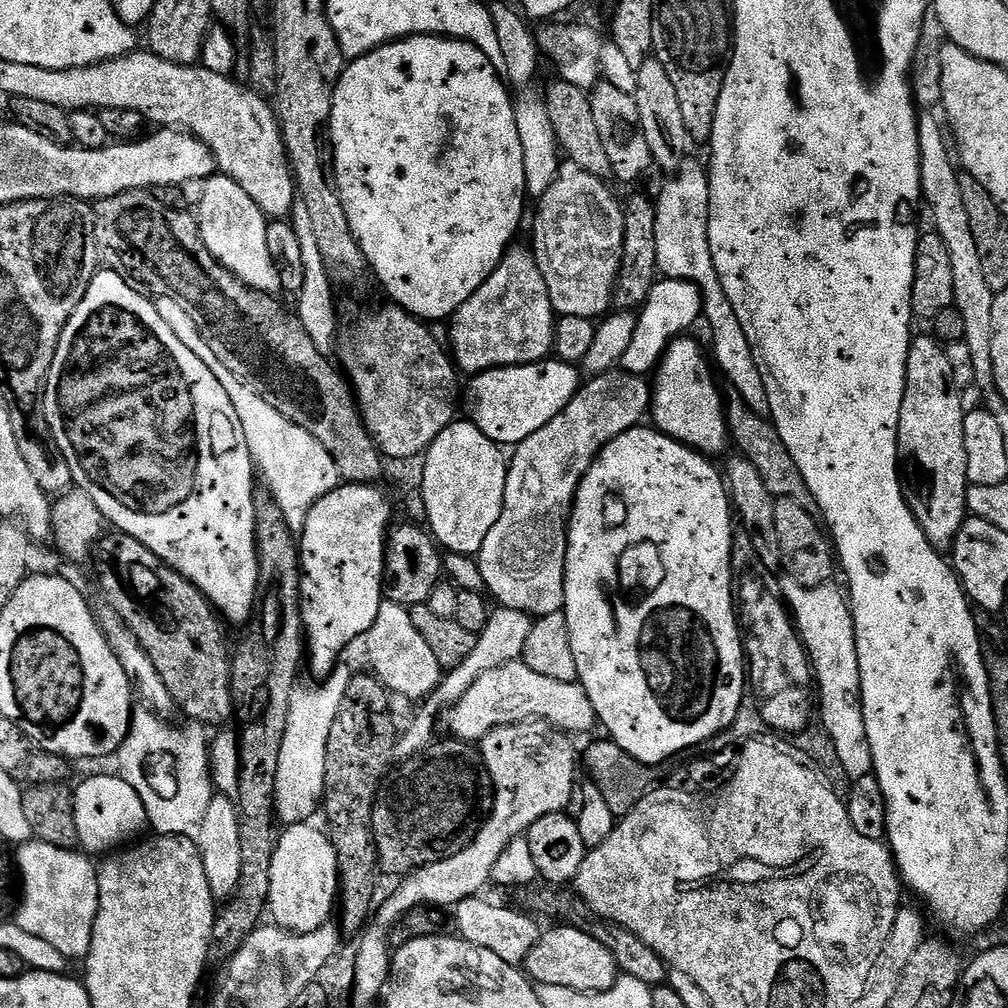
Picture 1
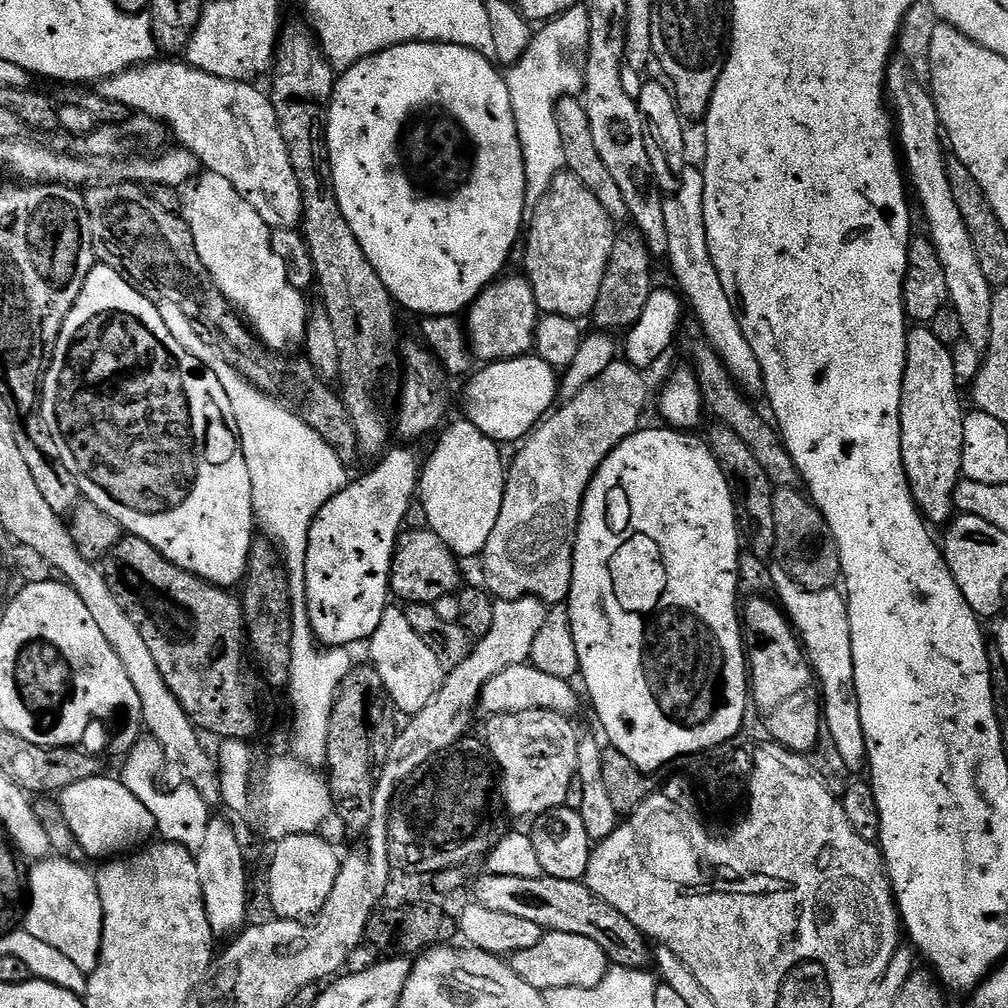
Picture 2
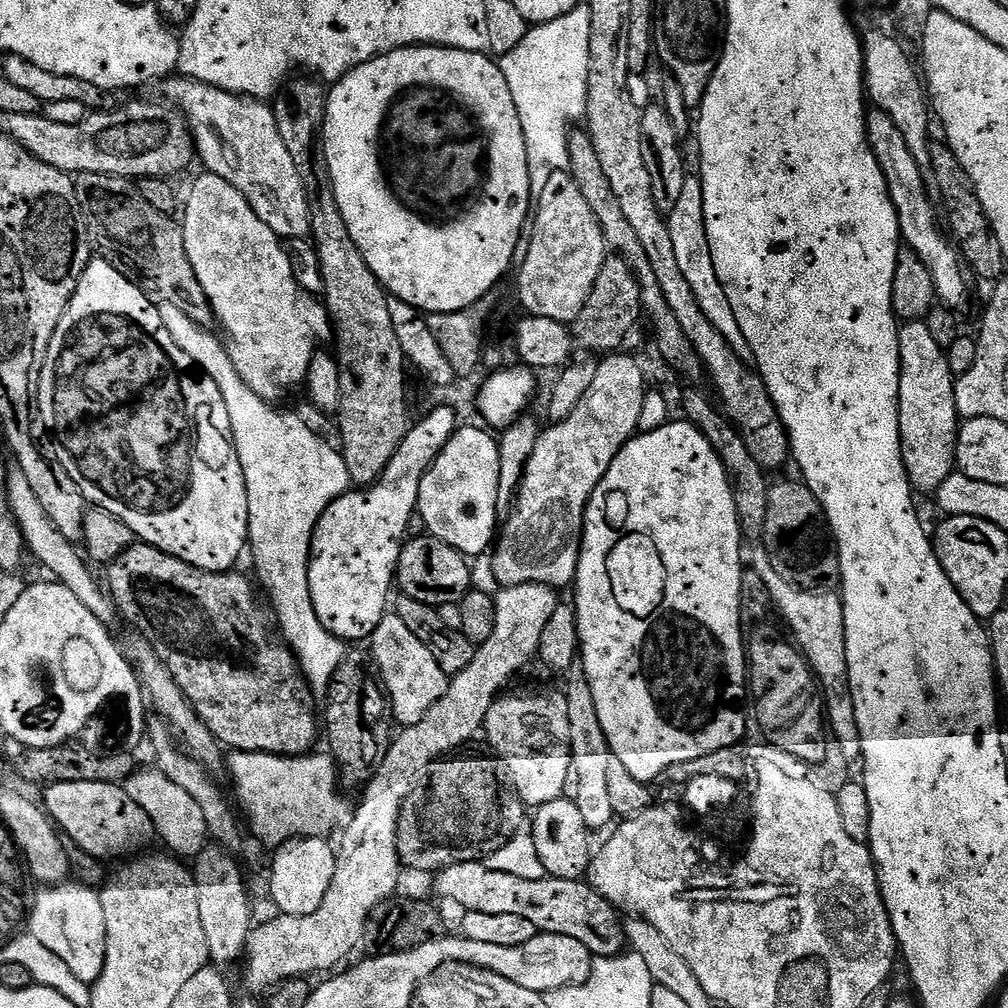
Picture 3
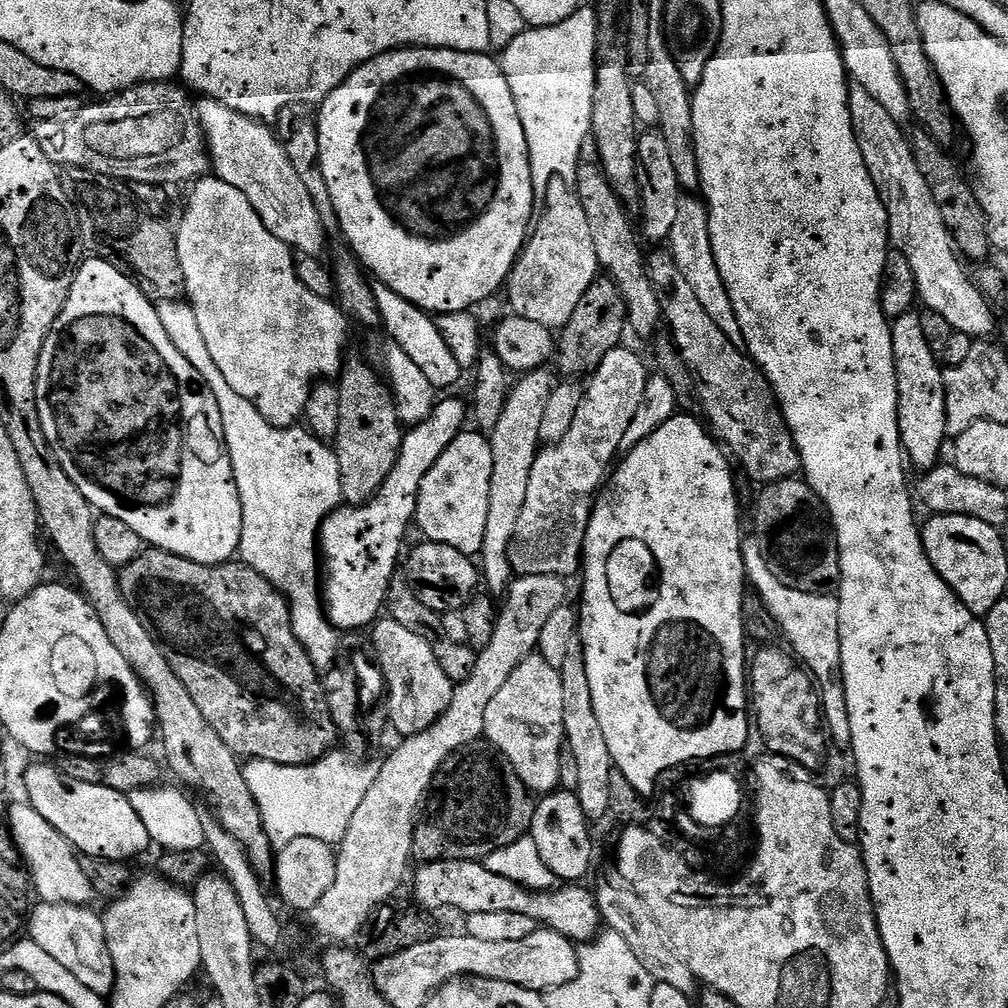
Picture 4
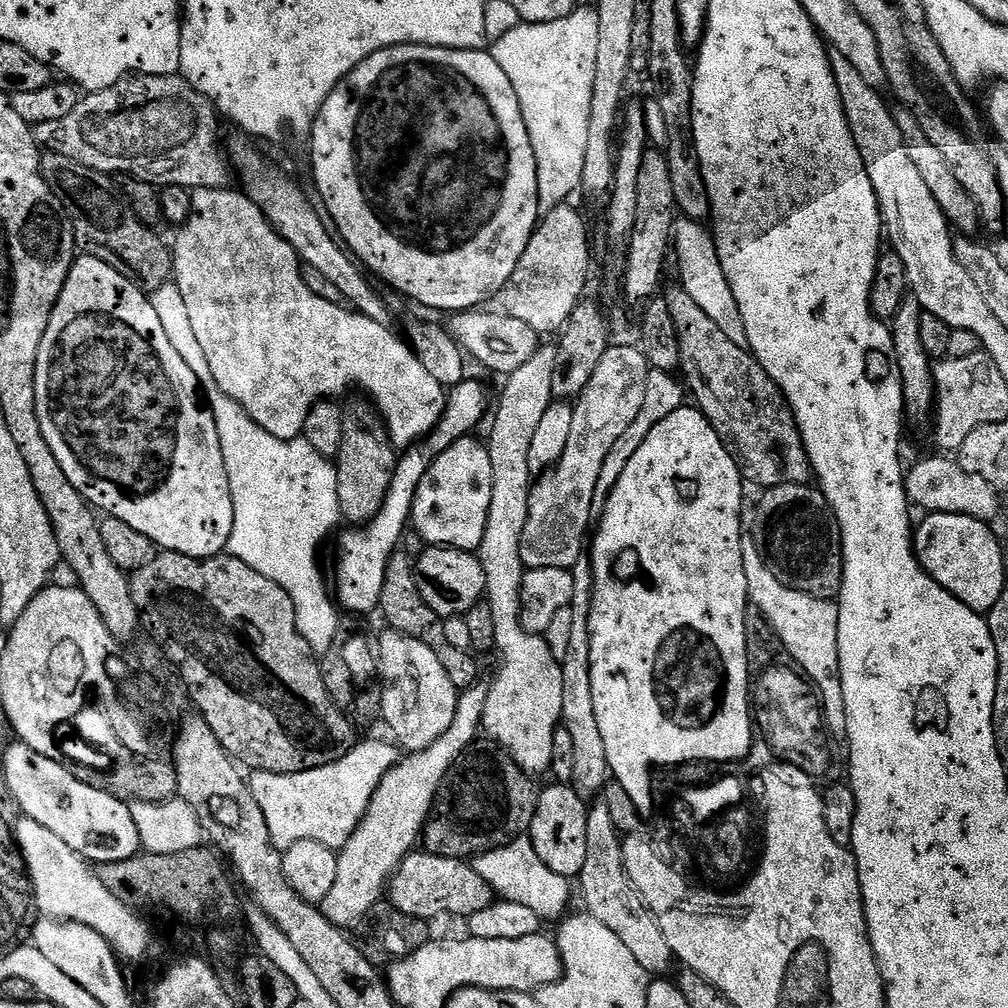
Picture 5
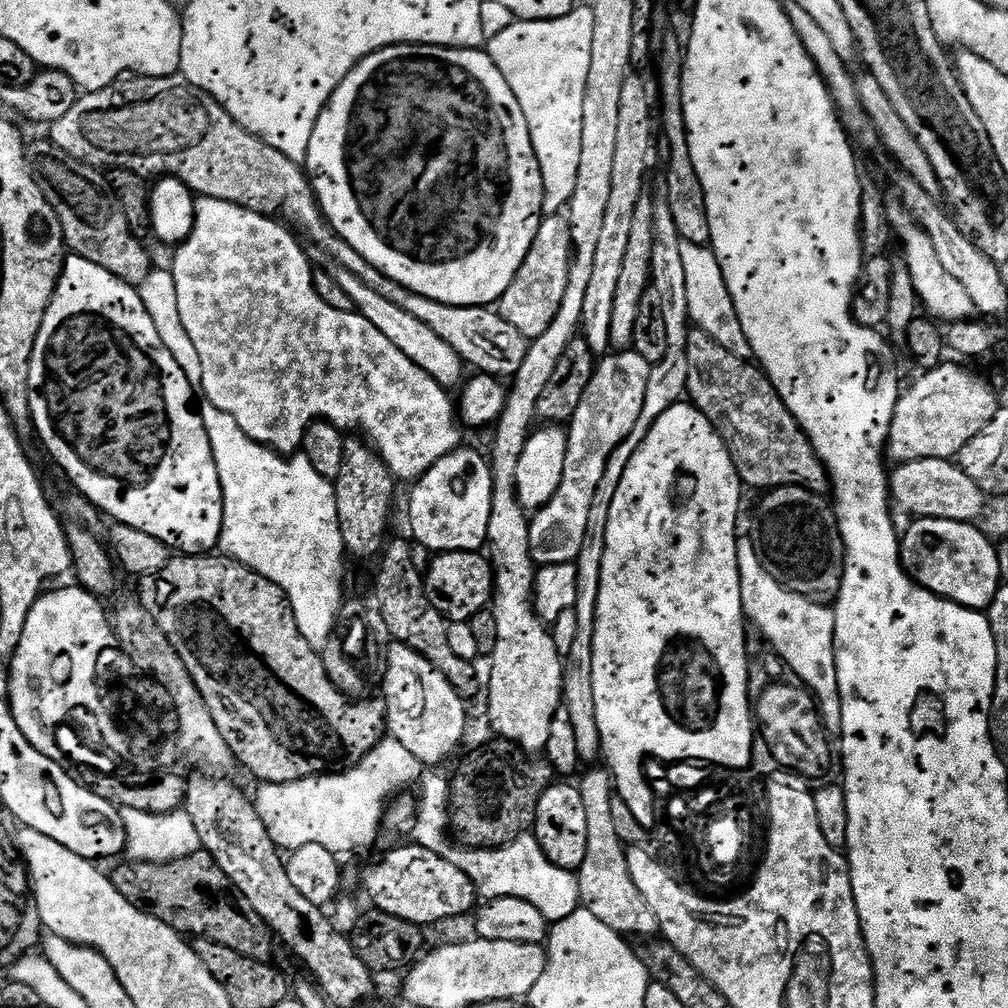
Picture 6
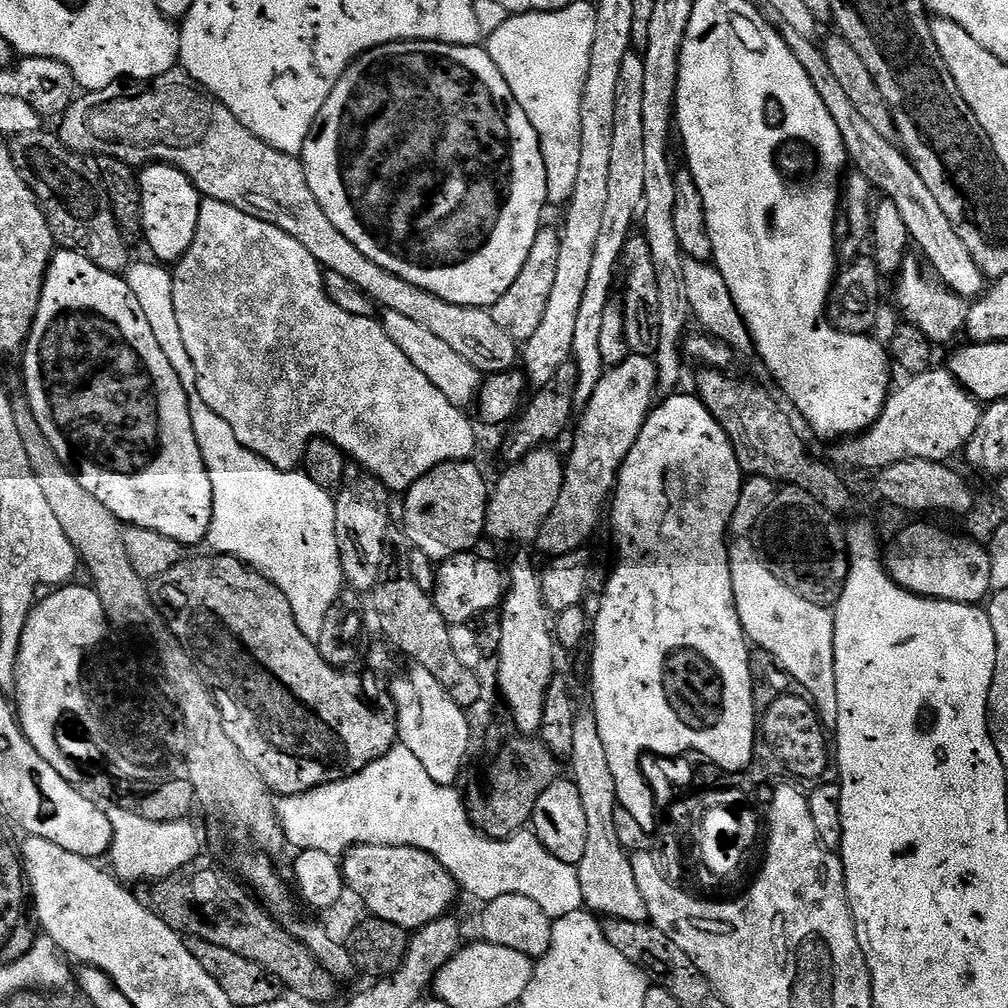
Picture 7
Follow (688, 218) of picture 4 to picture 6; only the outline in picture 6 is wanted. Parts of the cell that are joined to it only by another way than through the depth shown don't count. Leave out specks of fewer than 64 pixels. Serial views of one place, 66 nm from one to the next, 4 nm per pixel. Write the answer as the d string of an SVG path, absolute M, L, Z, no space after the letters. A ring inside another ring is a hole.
M683 241L682 267L686 273L689 321L697 329L710 334L720 346L726 346L730 354L743 360L752 360L750 342L742 331L742 322L738 322L738 310L734 310L734 298L730 298L730 290L726 290L726 278L722 278L722 266L718 266L718 258L712 253L711 247L708 244Z

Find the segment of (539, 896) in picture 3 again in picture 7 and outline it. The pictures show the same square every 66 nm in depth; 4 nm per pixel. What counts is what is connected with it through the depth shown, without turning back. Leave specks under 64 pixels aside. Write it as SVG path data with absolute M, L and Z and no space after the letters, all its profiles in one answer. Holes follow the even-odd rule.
M357 844L342 856L344 883L357 893L366 909L375 919L394 922L405 930L417 930L443 917L456 900L458 885L426 850L410 846L382 846L381 844Z

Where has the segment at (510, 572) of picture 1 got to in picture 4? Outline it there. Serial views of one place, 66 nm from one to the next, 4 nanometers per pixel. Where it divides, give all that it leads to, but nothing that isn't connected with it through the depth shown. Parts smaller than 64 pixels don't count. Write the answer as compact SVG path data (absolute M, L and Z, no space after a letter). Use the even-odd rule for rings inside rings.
M627 346L610 350L610 354L602 358L591 377L592 385L589 383L585 387L582 406L578 406L578 414L574 414L574 426L566 430L566 438L541 447L534 462L534 470L530 470L530 483L526 485L526 506L522 506L522 515L518 518L518 526L508 551L510 566L516 576L550 574L569 578L581 571L584 539L592 517L592 505L617 459L626 430L630 430L630 422L642 402L649 375L650 369L644 365L638 353L631 352Z

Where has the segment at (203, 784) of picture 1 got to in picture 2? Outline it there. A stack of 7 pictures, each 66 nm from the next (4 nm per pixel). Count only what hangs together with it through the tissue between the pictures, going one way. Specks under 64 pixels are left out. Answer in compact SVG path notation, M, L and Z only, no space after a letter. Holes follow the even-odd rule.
M151 738L137 740L125 759L128 761L125 762L124 773L122 773L124 785L126 790L130 790L130 794L134 794L134 798L138 798L138 802L142 802L142 806L146 806L146 810L150 810L150 814L154 814L156 831L167 843L181 844L183 848L193 850L198 849L206 839L210 809L206 802L202 802L202 794L198 794L198 790L194 790L188 784L181 783L180 788L174 789L173 792L159 792L155 784L156 770L150 766L148 757L160 758L163 754L162 746L157 740Z

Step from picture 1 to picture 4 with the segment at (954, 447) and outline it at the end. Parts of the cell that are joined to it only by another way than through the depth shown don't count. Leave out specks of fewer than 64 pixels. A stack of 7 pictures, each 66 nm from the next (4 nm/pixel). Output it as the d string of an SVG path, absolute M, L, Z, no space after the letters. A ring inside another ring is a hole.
M913 310L891 321L896 377L898 378L898 426L904 455L919 470L937 467L944 452L944 440L949 439L946 412L945 369L941 357L926 342L922 331L921 313Z

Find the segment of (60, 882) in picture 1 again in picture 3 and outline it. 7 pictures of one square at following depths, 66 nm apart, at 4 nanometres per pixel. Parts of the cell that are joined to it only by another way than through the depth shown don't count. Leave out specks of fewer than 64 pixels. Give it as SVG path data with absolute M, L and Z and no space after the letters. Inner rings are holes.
M61 882L39 890L36 905L30 908L31 936L58 954L82 982L95 984L106 962L106 914L102 914L100 892L79 882Z

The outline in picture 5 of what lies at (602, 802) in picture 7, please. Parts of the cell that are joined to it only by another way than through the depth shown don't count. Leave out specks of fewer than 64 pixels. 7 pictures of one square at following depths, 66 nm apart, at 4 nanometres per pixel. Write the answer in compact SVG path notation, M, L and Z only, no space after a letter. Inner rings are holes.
M596 802L588 809L588 821L586 822L586 846L588 853L586 854L586 866L582 866L578 877L578 892L584 895L584 904L587 915L598 918L598 922L602 922L602 926L607 926L614 934L618 934L618 938L622 938L622 946L626 946L626 950L630 950L630 954L634 954L634 958L638 962L638 966L642 966L644 971L656 978L664 978L669 975L672 964L674 965L674 957L670 950L670 942L666 942L666 934L662 934L662 926L660 920L656 917L642 898L642 894L638 891L635 884L628 876L628 871L624 865L624 846L622 843L622 833L614 826L614 822L610 822L610 809L602 802Z

